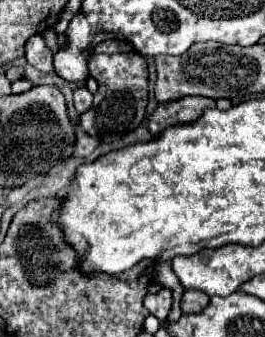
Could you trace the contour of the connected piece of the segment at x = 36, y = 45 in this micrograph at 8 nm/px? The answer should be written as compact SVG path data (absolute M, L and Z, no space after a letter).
M38 34L26 44L26 60L42 72L52 72L52 52L44 46L44 40Z

